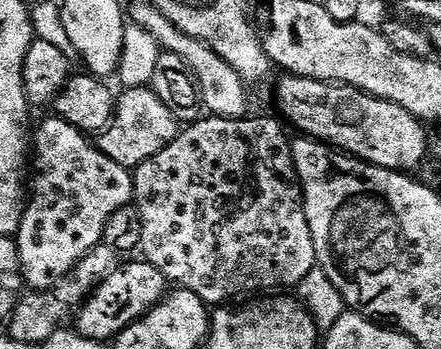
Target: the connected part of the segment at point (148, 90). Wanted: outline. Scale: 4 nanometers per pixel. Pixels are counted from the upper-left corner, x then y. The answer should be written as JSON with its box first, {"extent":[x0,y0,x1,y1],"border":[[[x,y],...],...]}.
{"extent":[99,87,179,170],"border":[[[152,87],[125,88],[121,93],[115,100],[113,121],[100,133],[99,147],[107,158],[132,170],[147,162],[147,158],[159,154],[159,150],[163,150],[177,137],[179,121],[171,114],[171,110],[167,110],[167,106],[163,106],[163,102],[159,102]]]}

